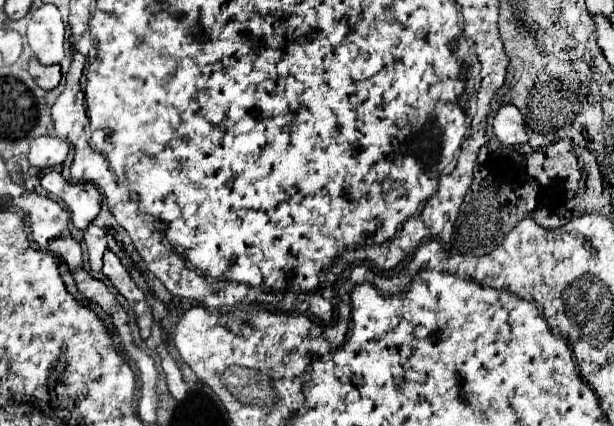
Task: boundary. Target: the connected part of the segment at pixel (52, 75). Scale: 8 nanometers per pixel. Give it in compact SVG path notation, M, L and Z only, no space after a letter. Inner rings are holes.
M30 59L30 75L42 89L54 89L60 83L60 65L42 65L40 61Z

